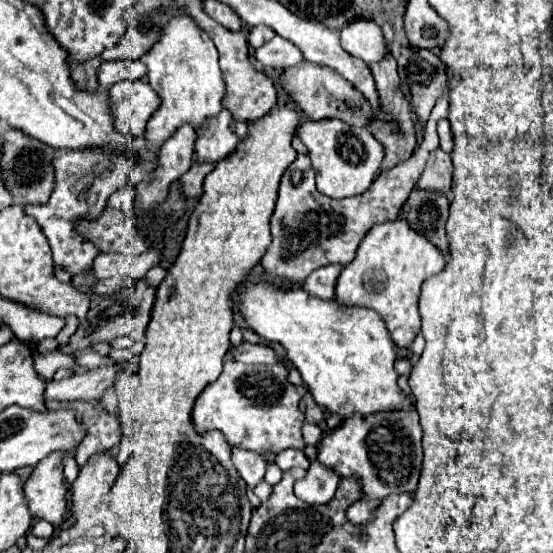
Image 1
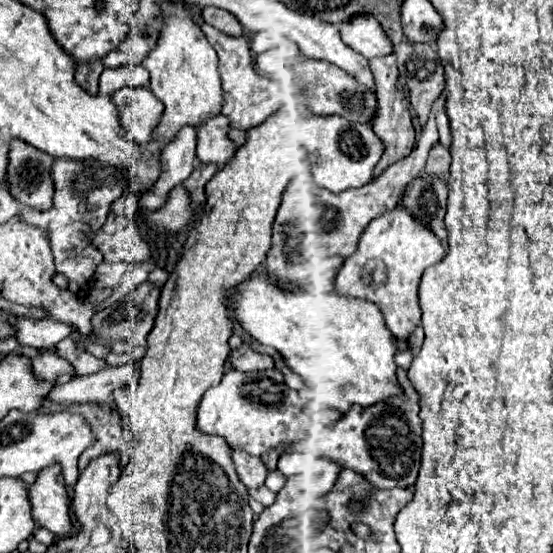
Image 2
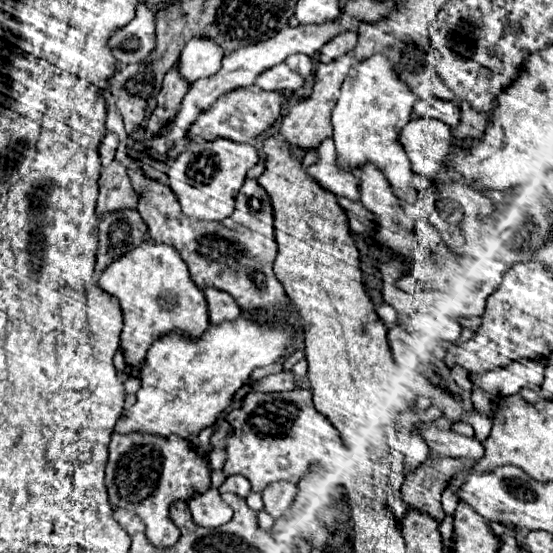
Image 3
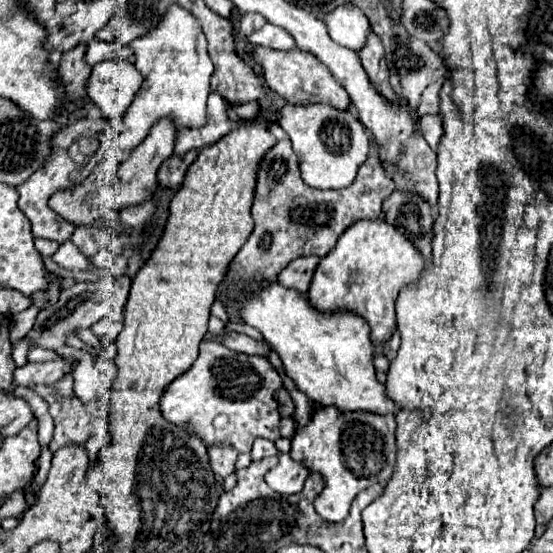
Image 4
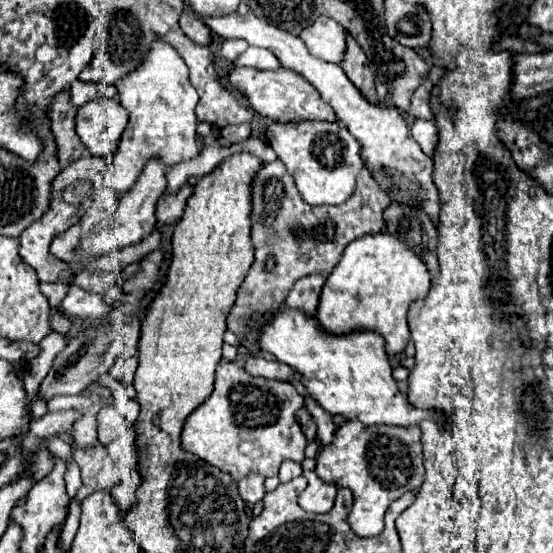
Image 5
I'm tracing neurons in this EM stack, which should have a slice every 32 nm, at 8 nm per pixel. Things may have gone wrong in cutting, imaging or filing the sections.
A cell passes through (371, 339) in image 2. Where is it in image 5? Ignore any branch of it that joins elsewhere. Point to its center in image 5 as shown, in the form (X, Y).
(349, 375)

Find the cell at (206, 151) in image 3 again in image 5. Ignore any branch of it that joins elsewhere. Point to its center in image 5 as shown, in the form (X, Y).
(324, 160)

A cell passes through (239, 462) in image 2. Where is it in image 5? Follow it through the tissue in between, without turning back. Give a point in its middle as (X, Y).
(252, 489)

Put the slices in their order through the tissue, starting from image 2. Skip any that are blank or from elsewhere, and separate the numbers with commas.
2, 1, 3, 4, 5

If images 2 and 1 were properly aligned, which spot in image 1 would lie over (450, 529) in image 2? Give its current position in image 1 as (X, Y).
(451, 535)

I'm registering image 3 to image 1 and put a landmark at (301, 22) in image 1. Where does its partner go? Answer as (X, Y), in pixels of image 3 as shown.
(260, 48)

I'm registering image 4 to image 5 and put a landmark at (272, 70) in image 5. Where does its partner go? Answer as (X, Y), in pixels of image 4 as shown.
(288, 49)

